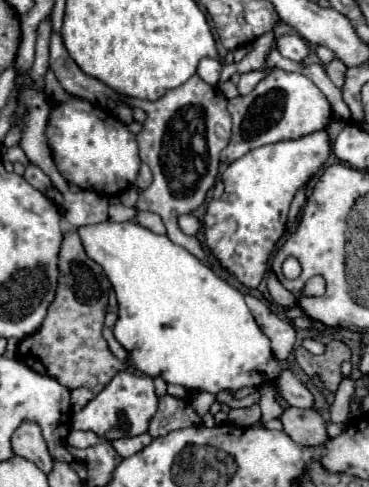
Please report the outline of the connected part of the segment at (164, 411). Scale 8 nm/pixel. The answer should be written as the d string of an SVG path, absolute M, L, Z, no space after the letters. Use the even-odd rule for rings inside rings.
M165 394L159 398L157 414L149 420L149 436L159 438L173 430L187 428L187 426L199 426L201 416L193 410L193 406L185 398L177 398L171 394Z

